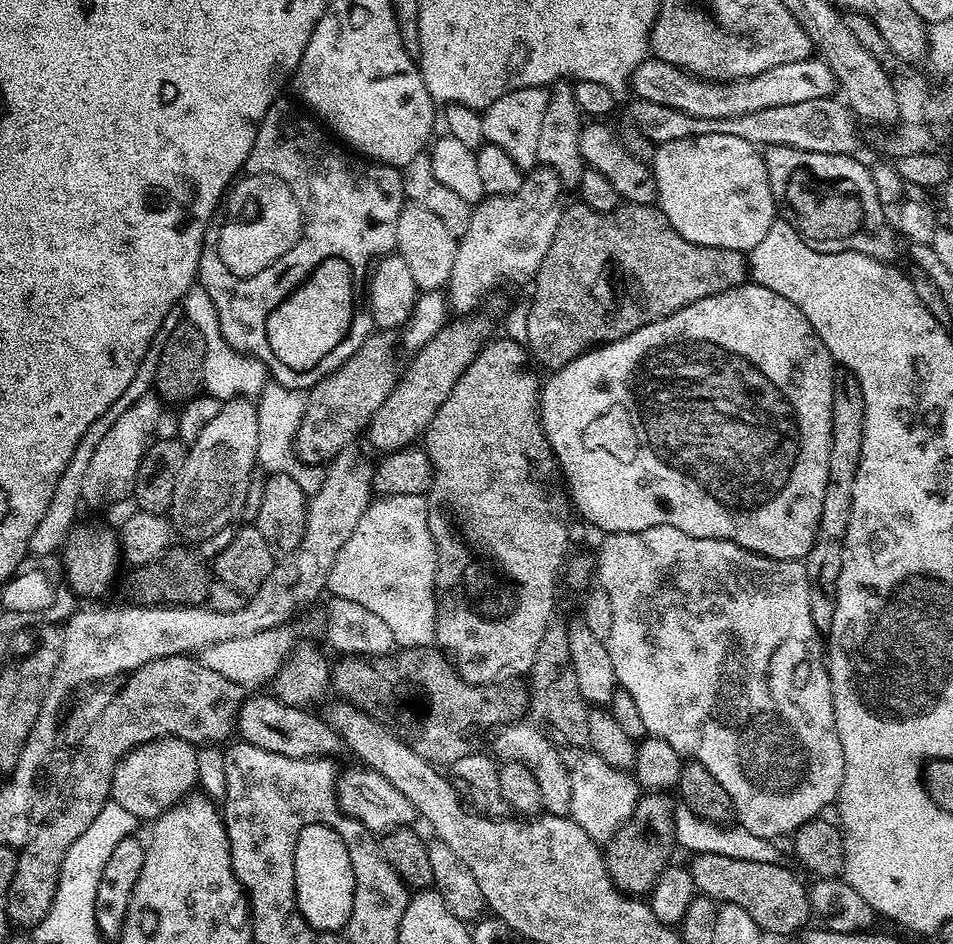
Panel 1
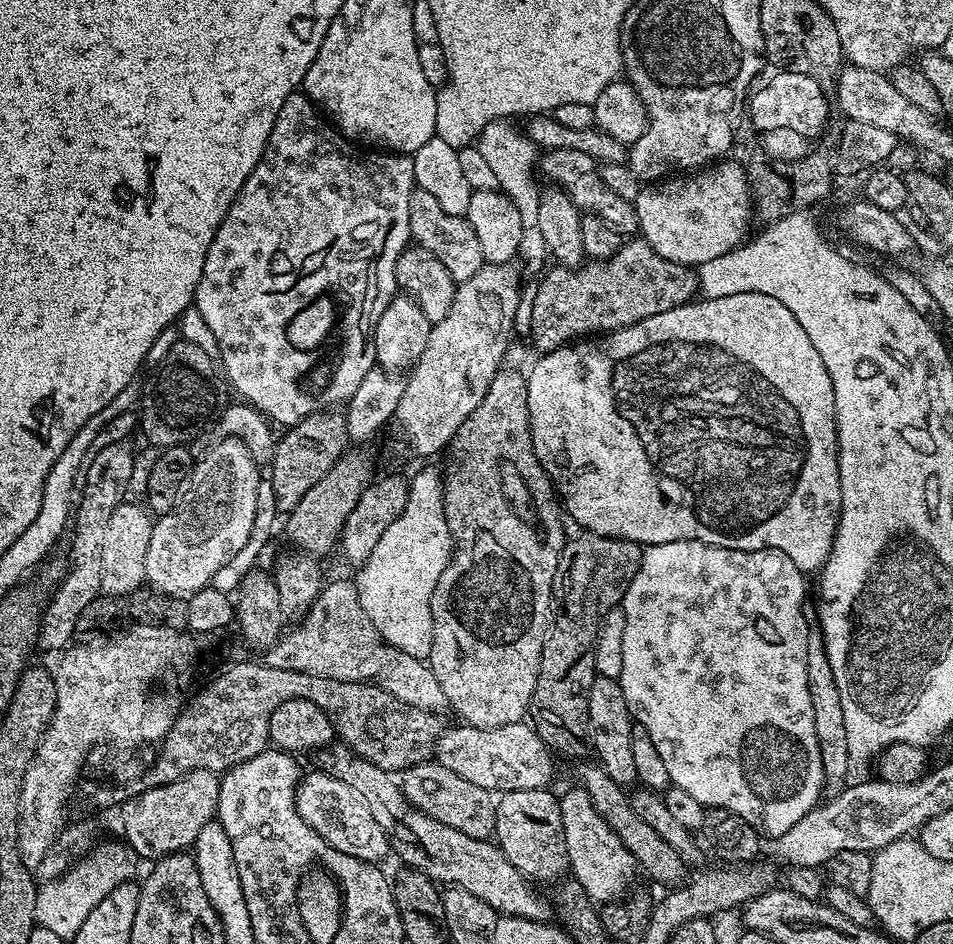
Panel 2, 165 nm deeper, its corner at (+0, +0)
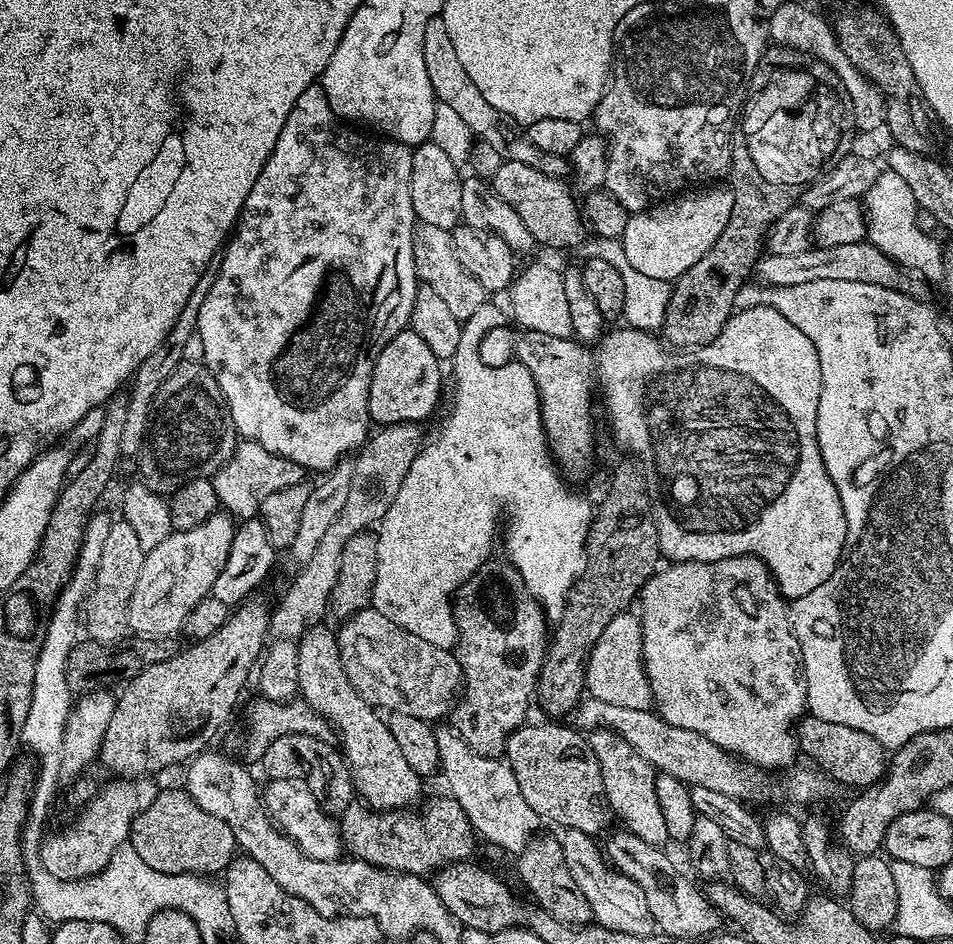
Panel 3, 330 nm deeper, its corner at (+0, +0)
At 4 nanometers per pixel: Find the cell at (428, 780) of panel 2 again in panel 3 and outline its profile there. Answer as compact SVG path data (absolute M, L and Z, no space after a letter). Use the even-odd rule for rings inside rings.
M451 795L432 800L421 812L416 810L373 810L363 802L354 802L339 813L340 839L355 859L365 860L389 872L408 872L427 877L446 864L464 862L476 848L478 837L462 806Z

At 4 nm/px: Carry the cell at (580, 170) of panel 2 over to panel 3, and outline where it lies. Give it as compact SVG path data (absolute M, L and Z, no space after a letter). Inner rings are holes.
M506 160L492 175L490 187L498 194L498 198L514 206L514 214L522 218L526 230L530 230L537 245L572 250L586 239L586 221L581 205L575 200L577 197L573 189L561 177L542 174L534 170L534 166L526 166L526 162Z

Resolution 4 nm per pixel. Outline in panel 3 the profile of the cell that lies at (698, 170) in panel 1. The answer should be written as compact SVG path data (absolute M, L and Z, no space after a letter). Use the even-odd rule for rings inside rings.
M720 186L684 190L629 215L620 242L625 247L627 261L635 270L647 277L675 282L710 250L710 246L714 246L722 230L726 230L734 205L731 189L728 186L716 187Z

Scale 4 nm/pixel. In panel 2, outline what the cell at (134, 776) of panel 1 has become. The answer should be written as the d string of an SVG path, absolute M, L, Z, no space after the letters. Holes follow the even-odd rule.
M199 768L146 790L135 800L127 800L119 809L118 815L124 819L123 839L135 850L137 857L144 859L145 856L148 862L191 849L202 826L214 820L219 789L220 776Z

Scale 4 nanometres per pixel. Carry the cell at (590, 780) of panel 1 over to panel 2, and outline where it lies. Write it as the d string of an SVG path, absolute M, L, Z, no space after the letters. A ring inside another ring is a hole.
M582 786L575 787L559 797L570 876L589 901L603 906L619 901L629 891L628 883L635 878L636 872L638 876L638 865L630 850L626 850L622 838L618 838L602 814L598 814L587 790Z

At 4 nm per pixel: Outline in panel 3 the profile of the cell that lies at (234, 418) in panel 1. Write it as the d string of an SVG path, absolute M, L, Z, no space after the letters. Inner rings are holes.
M218 510L206 522L202 522L197 528L191 528L185 532L173 530L164 541L158 543L153 549L145 551L142 562L142 574L138 574L138 586L130 598L130 610L128 611L128 627L133 633L144 636L143 638L172 638L181 631L186 622L186 614L202 598L211 593L214 586L214 578L222 574L222 566L226 566L226 558L230 554L230 542L234 542L236 524L233 517Z

